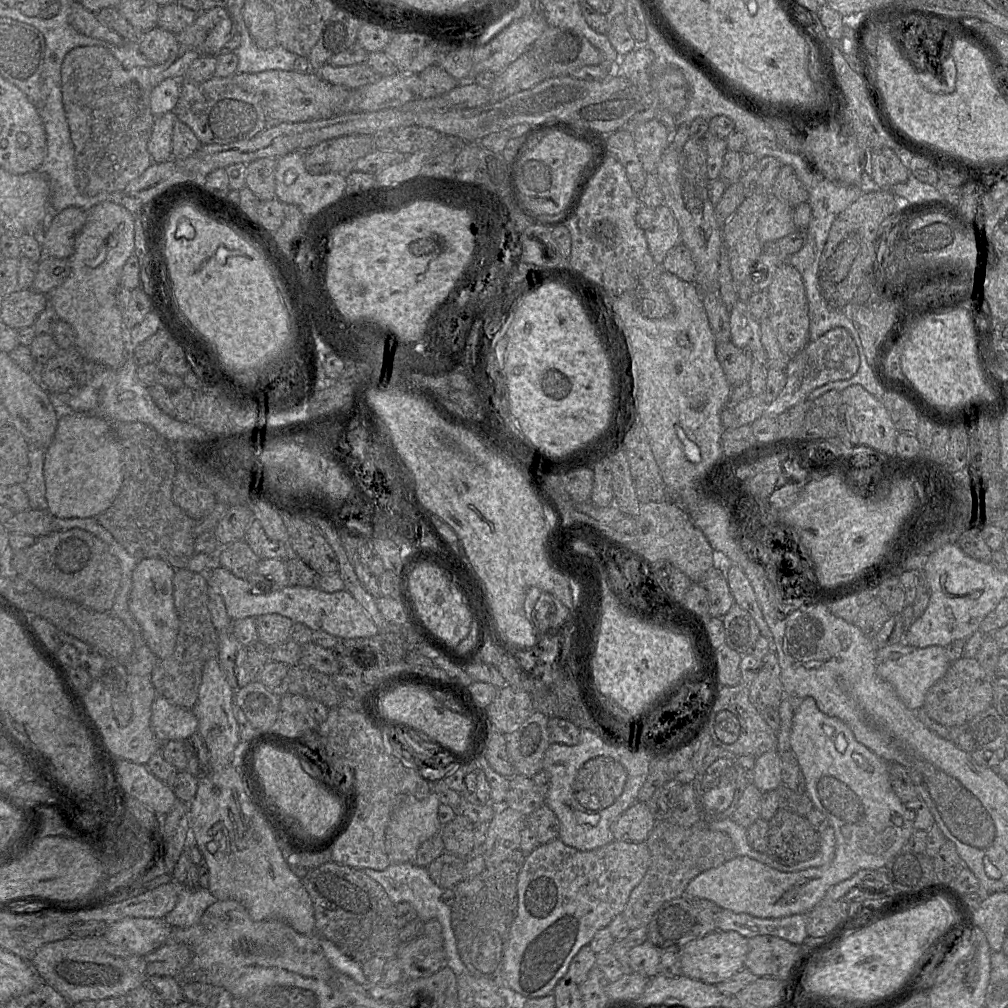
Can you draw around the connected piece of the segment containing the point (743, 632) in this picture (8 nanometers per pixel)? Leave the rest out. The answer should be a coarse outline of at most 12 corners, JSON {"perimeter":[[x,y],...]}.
{"perimeter":[[733,603],[722,620],[725,644],[747,654],[760,636],[753,618]]}

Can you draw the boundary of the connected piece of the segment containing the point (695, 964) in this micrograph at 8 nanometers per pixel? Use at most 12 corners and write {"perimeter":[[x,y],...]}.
{"perimeter":[[715,930],[678,952],[682,975],[718,984],[745,967],[748,939]]}

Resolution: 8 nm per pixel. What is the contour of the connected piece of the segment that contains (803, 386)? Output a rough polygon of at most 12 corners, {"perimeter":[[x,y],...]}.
{"perimeter":[[834,328],[808,341],[762,416],[777,418],[816,388],[850,379],[854,339]]}

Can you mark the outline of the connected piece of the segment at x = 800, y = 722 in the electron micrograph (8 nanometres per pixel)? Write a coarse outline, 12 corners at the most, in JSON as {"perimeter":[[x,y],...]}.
{"perimeter":[[811,697],[791,751],[835,833],[833,859],[781,872],[747,856],[684,896],[758,918],[805,914],[884,870],[914,833],[888,763]]}

